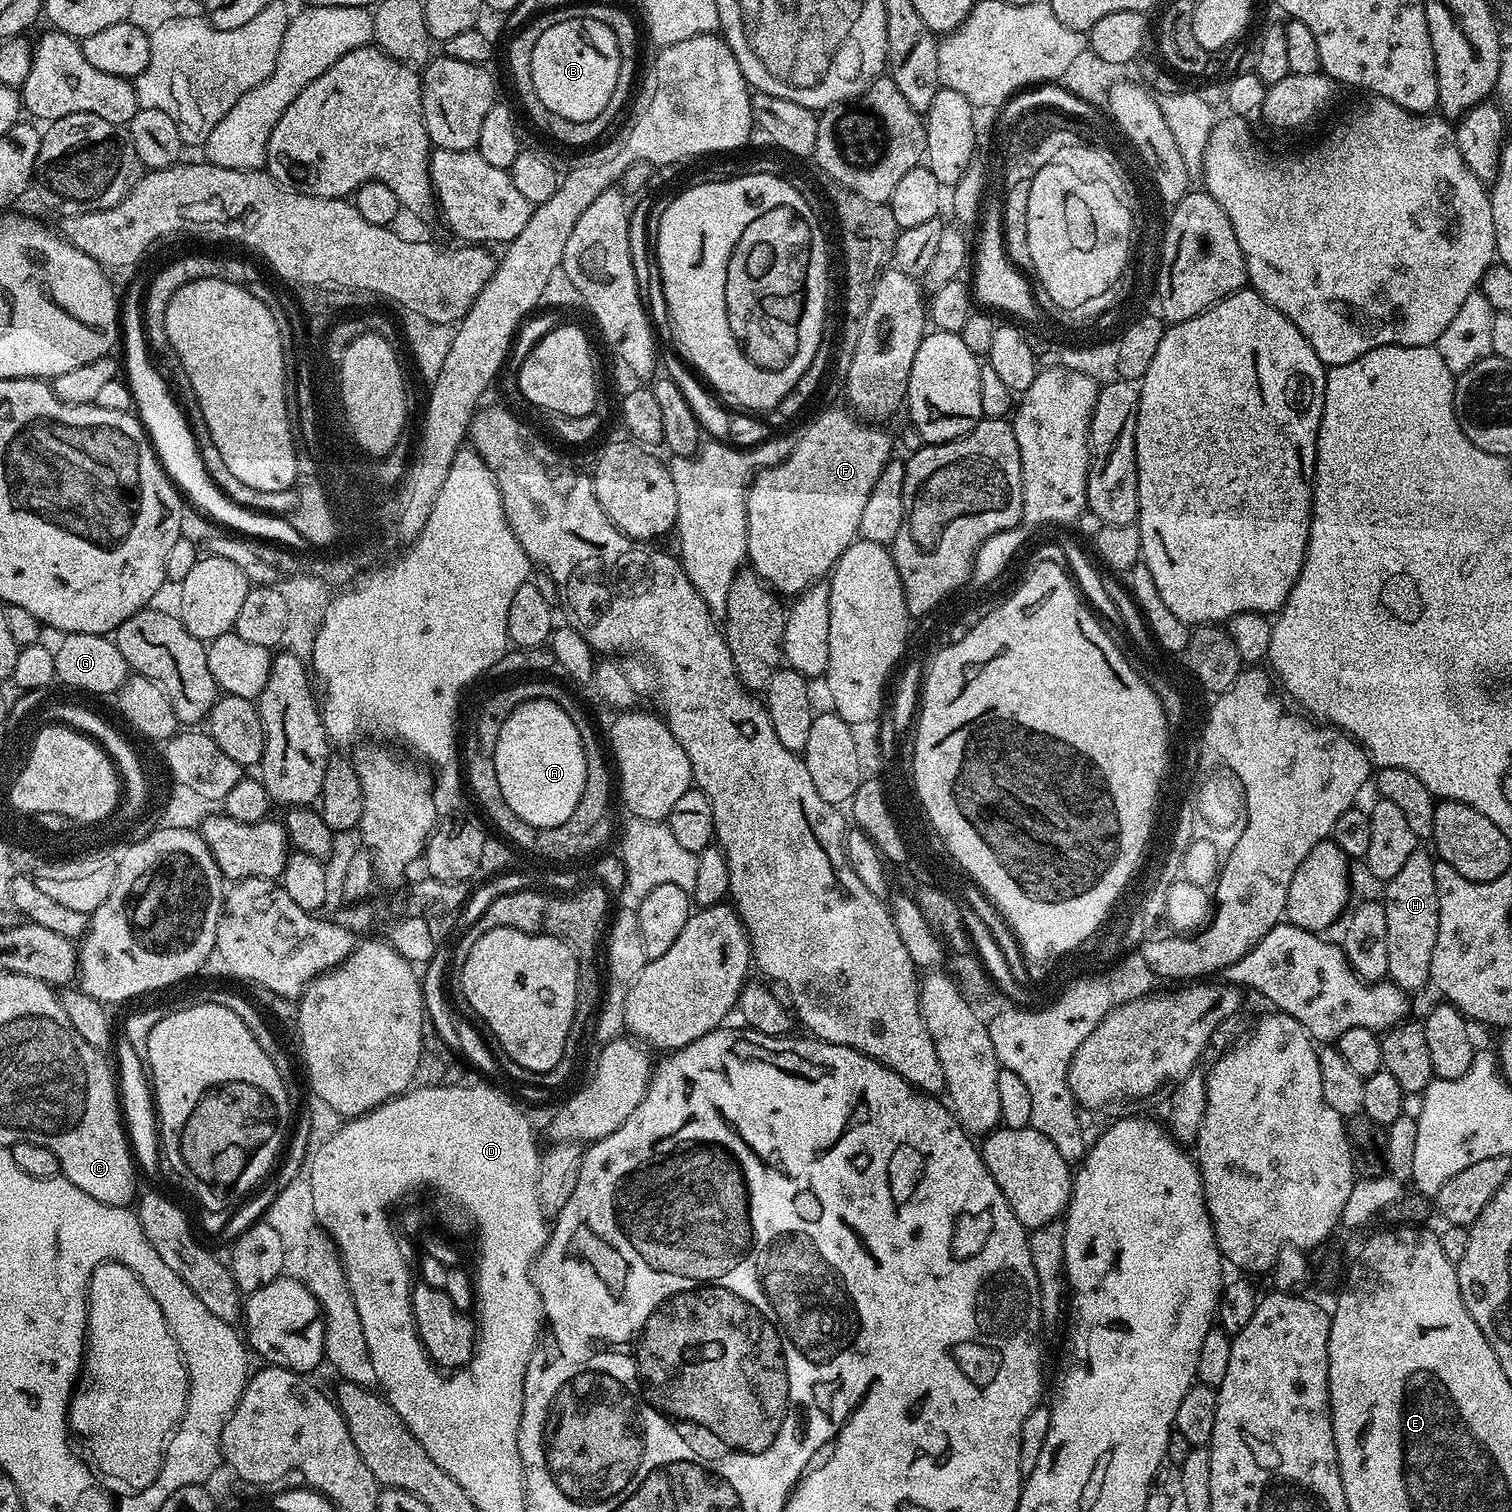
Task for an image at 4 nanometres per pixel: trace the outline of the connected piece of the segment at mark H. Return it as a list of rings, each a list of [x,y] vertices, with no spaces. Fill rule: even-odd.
[[[1418,850],[1410,854],[1402,870],[1383,885],[1386,934],[1390,934],[1387,979],[1409,994],[1415,994],[1423,984],[1429,983],[1430,958],[1434,954],[1434,942],[1438,942],[1438,890],[1434,882],[1436,860],[1433,853],[1428,852]]]

